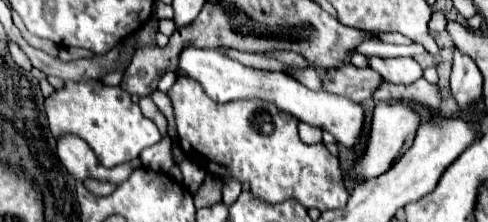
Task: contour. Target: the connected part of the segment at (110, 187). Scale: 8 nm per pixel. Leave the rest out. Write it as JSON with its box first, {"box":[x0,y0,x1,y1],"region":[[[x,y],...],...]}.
{"box":[84,178,117,195],"region":[[[88,178],[84,181],[86,188],[93,194],[101,195],[104,191],[108,191],[108,195],[114,192],[117,185],[113,183],[100,182],[98,180]]]}

